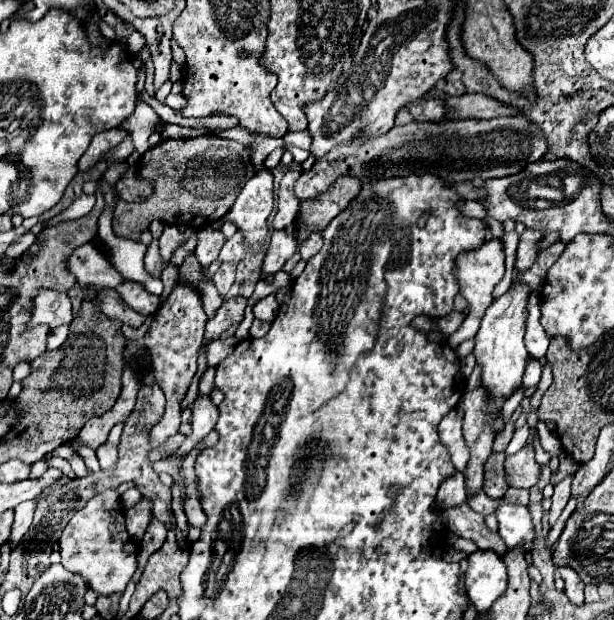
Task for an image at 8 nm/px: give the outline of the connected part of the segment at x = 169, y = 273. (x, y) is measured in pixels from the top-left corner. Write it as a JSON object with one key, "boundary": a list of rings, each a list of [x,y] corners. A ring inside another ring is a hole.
{"boundary":[[[167,264],[161,274],[161,280],[164,285],[163,292],[160,296],[161,302],[167,298],[173,286],[178,283],[178,268],[172,264]]]}

